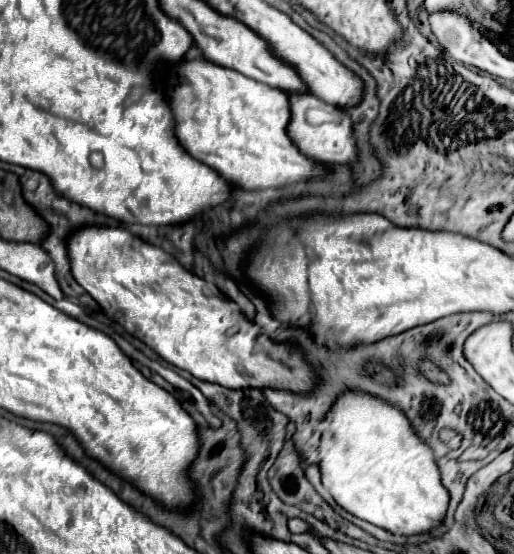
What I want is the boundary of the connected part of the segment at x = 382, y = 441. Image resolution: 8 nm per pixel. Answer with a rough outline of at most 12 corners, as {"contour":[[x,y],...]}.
{"contour":[[350,392],[322,484],[390,534],[430,534],[450,492],[398,408]]}

